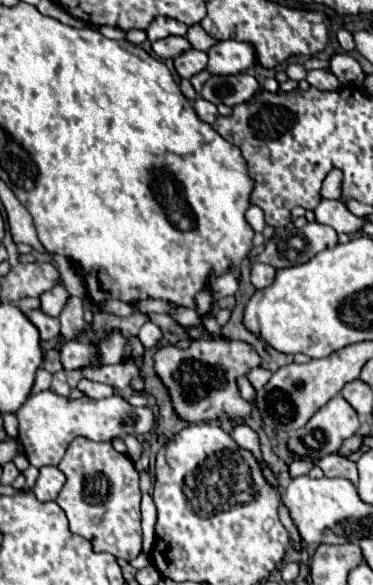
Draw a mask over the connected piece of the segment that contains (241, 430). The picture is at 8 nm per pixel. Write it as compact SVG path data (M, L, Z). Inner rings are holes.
M245 423L235 425L235 429L233 429L231 437L233 437L233 439L235 439L243 449L249 449L257 459L261 459L261 451L259 451L259 437L257 437L257 433L255 433L249 425L245 425Z

